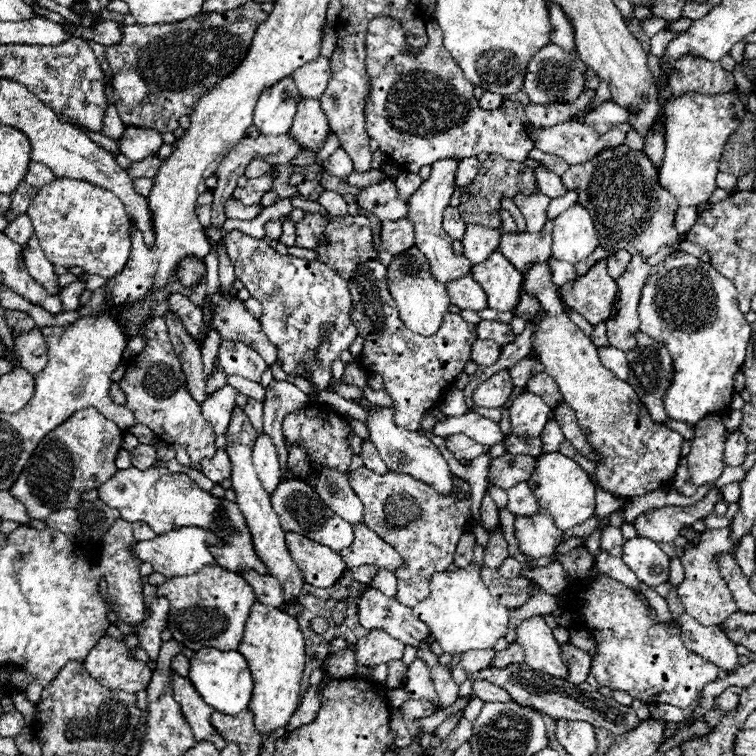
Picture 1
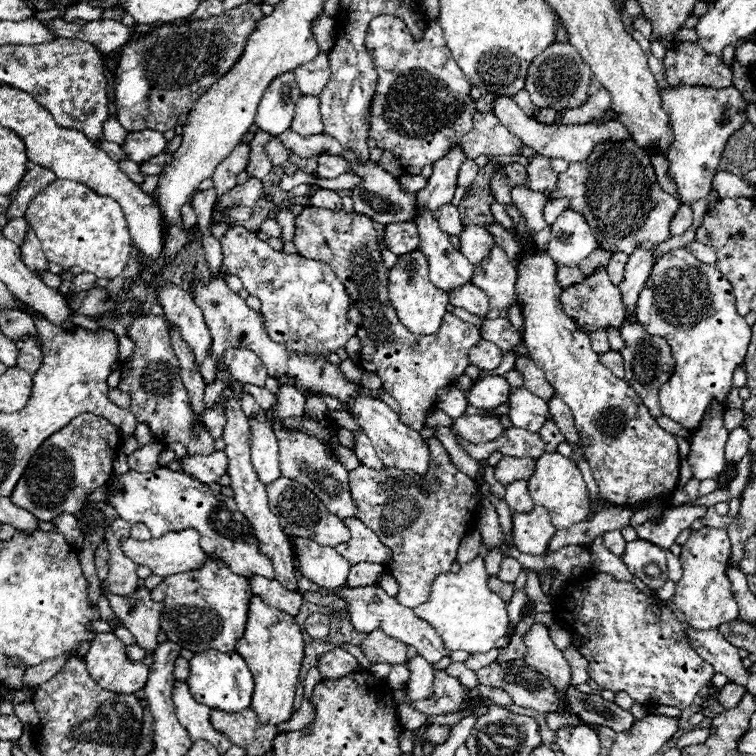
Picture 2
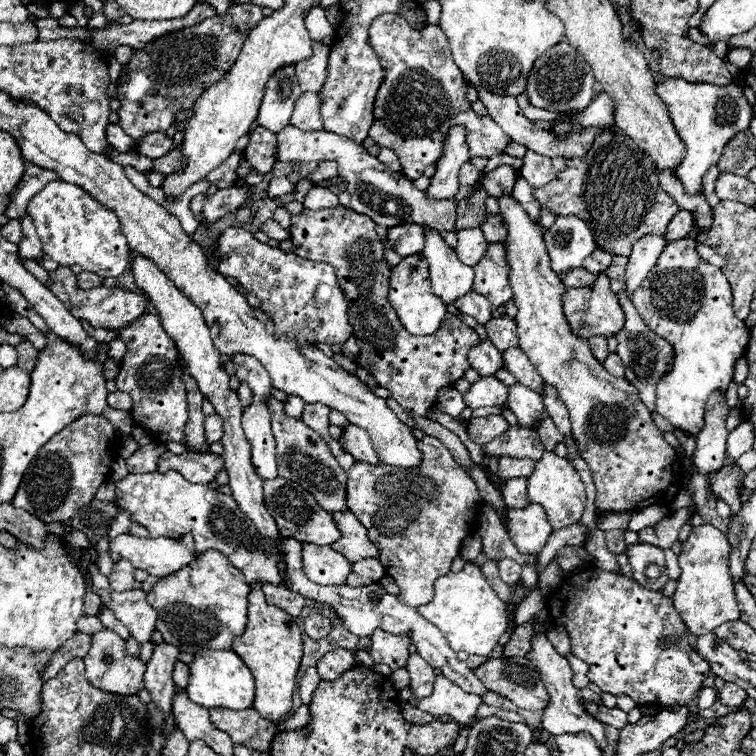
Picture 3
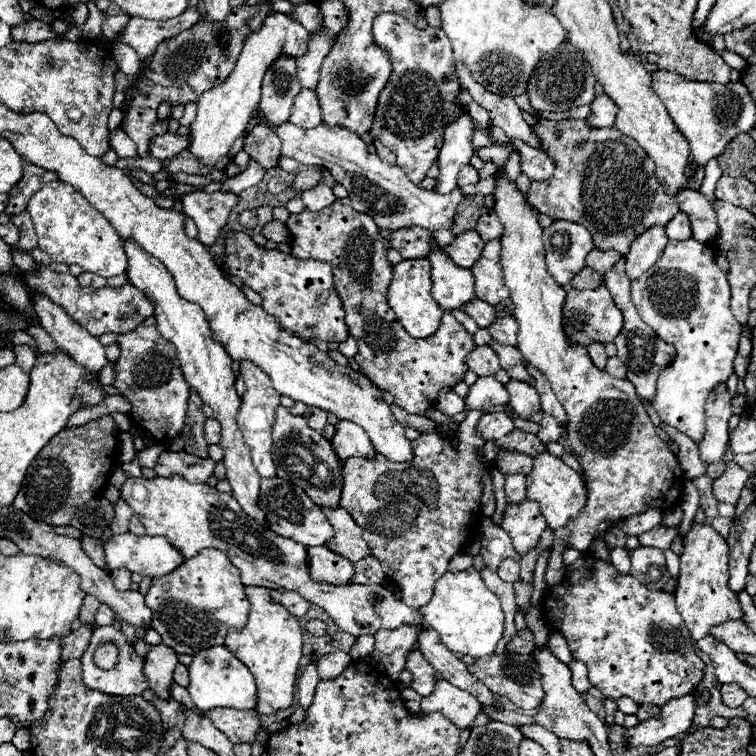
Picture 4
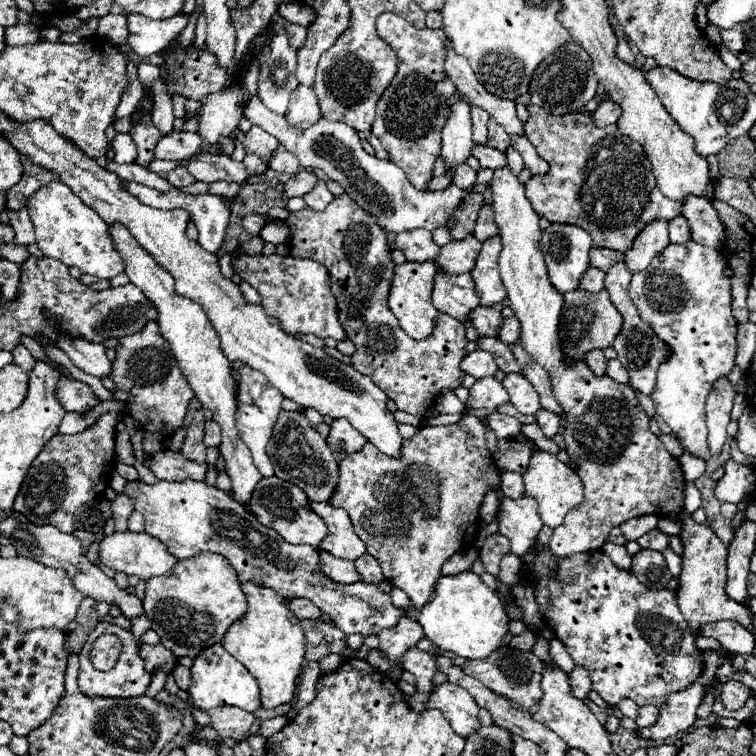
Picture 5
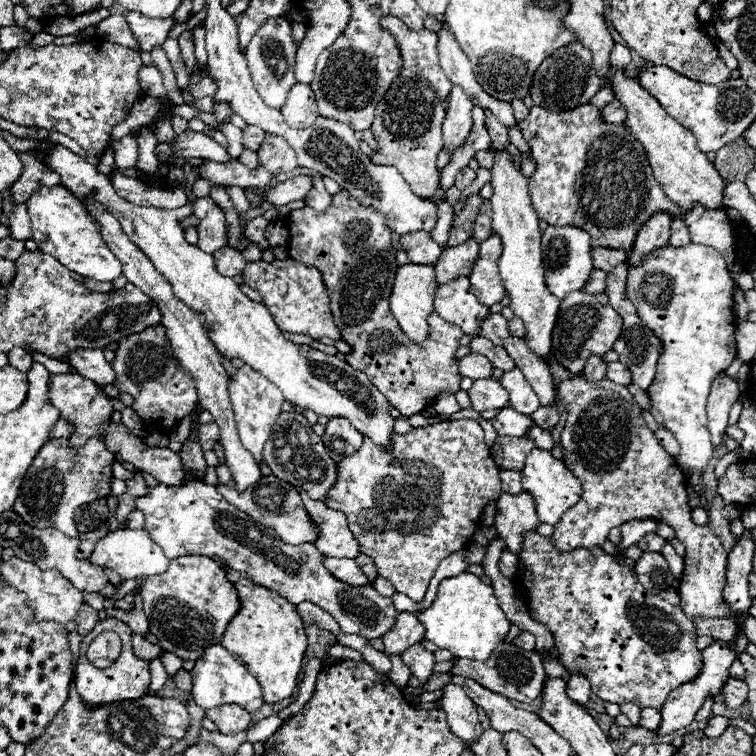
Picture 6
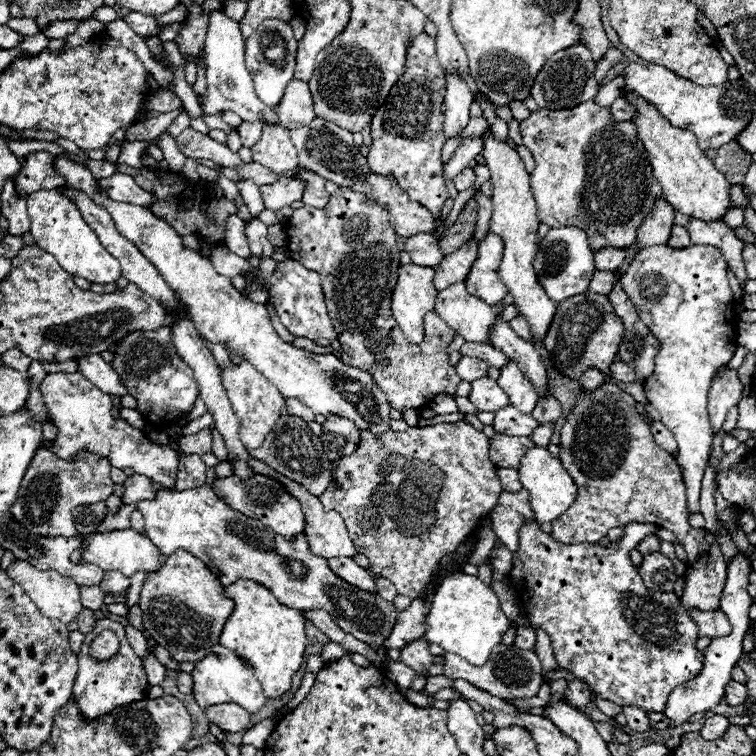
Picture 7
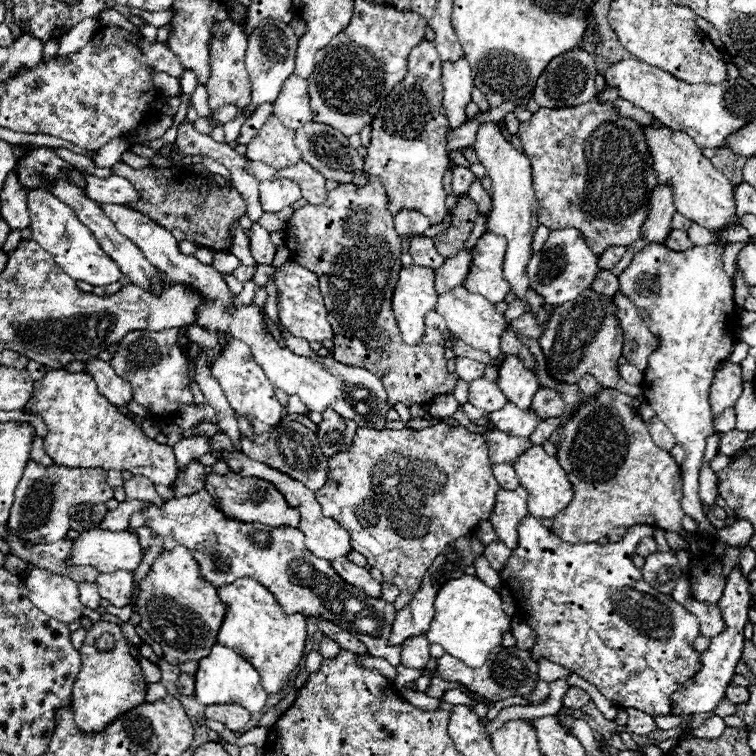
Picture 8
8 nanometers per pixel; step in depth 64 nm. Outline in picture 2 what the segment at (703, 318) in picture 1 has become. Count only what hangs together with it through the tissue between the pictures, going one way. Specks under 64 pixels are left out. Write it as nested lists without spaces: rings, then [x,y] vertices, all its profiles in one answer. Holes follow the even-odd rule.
[[[686,248],[672,250],[670,254],[656,260],[652,274],[648,276],[640,298],[638,298],[638,322],[648,334],[660,336],[670,344],[672,356],[676,360],[672,378],[666,386],[660,388],[660,406],[664,416],[682,424],[688,430],[696,430],[704,412],[712,402],[726,402],[726,396],[732,390],[732,374],[744,362],[748,344],[750,344],[750,326],[742,316],[738,316],[734,306],[734,288],[732,284],[710,264],[696,260]]]

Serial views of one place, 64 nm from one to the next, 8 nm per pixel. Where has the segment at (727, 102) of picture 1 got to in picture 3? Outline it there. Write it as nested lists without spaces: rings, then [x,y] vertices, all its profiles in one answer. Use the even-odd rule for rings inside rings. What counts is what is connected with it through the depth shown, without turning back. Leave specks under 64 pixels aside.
[[[664,78],[656,84],[658,96],[664,100],[672,124],[686,146],[686,156],[676,168],[676,176],[684,186],[684,192],[694,196],[702,194],[702,178],[710,166],[718,164],[724,146],[732,136],[746,130],[752,118],[752,106],[744,98],[742,90],[736,84],[730,86],[712,86],[712,84],[692,84],[680,78]]]

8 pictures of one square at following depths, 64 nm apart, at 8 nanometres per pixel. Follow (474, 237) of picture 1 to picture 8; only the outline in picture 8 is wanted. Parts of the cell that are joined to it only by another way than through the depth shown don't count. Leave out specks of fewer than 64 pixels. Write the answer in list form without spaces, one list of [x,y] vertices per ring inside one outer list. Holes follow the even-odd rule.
[[[462,248],[456,256],[446,258],[442,268],[436,270],[436,292],[444,294],[456,286],[460,286],[464,282],[464,278],[468,276],[470,270],[470,262],[472,262],[472,250]]]

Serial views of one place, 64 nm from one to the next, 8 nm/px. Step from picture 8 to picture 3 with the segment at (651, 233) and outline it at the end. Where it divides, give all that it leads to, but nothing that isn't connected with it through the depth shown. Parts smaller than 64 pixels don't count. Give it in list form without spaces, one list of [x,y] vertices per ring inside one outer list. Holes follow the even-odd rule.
[[[644,236],[644,240],[638,240],[634,244],[626,266],[626,294],[630,298],[646,278],[650,268],[656,264],[664,246],[666,246],[666,238],[660,236]]]

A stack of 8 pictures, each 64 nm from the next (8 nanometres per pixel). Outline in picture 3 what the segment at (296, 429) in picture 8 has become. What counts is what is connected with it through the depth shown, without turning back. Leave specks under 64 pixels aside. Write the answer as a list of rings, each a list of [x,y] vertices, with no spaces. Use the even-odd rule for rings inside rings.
[[[270,398],[266,402],[272,414],[272,430],[276,438],[276,460],[278,460],[278,476],[288,478],[292,482],[302,484],[318,504],[326,512],[348,512],[346,506],[346,470],[336,462],[336,458],[330,454],[330,446],[324,442],[324,438],[308,428],[302,420],[294,420],[284,416],[284,406],[276,398]]]

